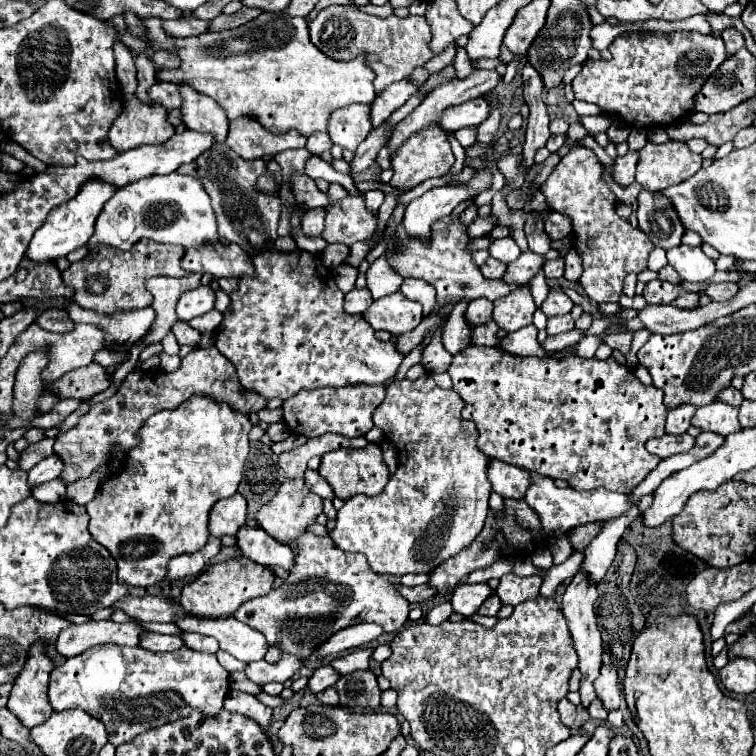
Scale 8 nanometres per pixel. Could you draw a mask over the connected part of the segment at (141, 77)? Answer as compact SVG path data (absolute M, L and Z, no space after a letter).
M136 58L136 68L138 68L138 88L136 88L136 98L140 102L146 102L146 104L156 104L150 100L148 96L148 88L152 88L154 84L154 68L150 64L148 58Z

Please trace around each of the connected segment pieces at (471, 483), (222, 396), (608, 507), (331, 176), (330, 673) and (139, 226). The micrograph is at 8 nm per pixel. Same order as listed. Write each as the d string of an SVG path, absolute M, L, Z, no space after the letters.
M429 373L421 376L415 381L410 381L407 378L397 384L388 384L386 388L386 395L384 402L374 410L374 426L384 430L386 438L398 448L398 470L392 474L390 482L386 484L386 488L378 494L378 496L364 496L364 494L358 494L358 496L352 496L344 502L344 506L340 508L338 512L338 518L336 518L336 528L330 532L332 540L336 542L338 548L346 550L346 552L360 552L366 556L368 564L372 566L374 572L378 574L392 574L392 576L404 576L404 574L428 574L432 572L432 568L440 566L444 560L456 556L460 550L468 548L468 544L472 544L472 540L482 532L484 528L484 520L488 516L488 498L490 498L490 492L492 492L492 484L488 480L488 474L486 474L486 468L488 468L488 456L482 454L478 448L476 448L476 438L478 438L478 428L476 424L464 420L460 416L464 408L464 402L462 398L454 392L454 390L444 390L440 386L436 386L432 376Z
M214 346L194 348L188 356L182 358L182 364L176 372L156 370L156 374L152 374L148 370L134 370L126 376L120 390L112 398L90 406L90 410L78 420L76 426L56 436L54 454L60 456L64 462L60 480L68 486L76 480L92 476L100 466L112 460L114 446L118 446L122 452L130 452L132 448L136 448L136 444L140 444L136 432L152 414L178 408L182 402L196 394L206 394L216 402L232 404L232 408L244 414L260 412L262 408L266 408L268 402L258 392L244 390L244 386L238 382L234 364L230 360L224 360L224 356L220 356Z
M532 472L532 486L526 492L526 504L536 510L536 514L540 516L540 526L544 528L544 532L548 532L548 536L560 536L566 534L568 530L588 524L588 522L604 522L608 518L620 516L630 508L630 500L624 494L618 492L610 492L604 488L596 488L590 492L584 490L574 490L574 488L556 488L554 482L546 476L540 476L536 472Z
M312 156L308 162L306 162L306 168L304 168L304 174L310 176L312 180L326 180L326 182L339 183L347 190L349 195L352 196L364 196L364 193L360 192L354 185L353 179L347 174L336 172L328 162L320 160L318 156Z
M322 666L322 668L318 668L318 670L310 676L310 680L308 680L308 690L310 690L312 694L318 694L318 692L322 692L324 688L334 686L334 684L338 682L338 678L340 678L340 674L336 674L334 668Z
M172 172L168 176L148 176L118 188L114 196L104 204L94 234L88 240L88 258L94 258L100 246L114 246L130 250L138 240L154 240L162 244L180 244L184 248L202 246L218 240L216 216L210 206L210 198L200 180Z

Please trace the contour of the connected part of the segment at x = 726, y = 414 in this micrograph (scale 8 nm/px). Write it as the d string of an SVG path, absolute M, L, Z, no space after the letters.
M712 402L702 406L692 416L692 426L708 432L716 432L720 436L728 436L732 432L740 432L742 426L738 422L738 408L732 408L724 402Z

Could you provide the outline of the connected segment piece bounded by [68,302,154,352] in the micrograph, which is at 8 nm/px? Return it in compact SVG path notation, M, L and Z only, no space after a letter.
M78 304L68 306L70 318L76 324L94 324L98 330L102 330L104 348L112 352L128 352L152 326L154 322L154 310L132 310L132 312L114 312L112 316L102 316L90 310L80 308Z

